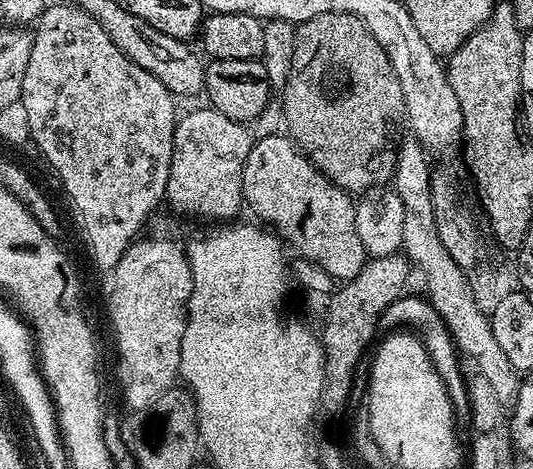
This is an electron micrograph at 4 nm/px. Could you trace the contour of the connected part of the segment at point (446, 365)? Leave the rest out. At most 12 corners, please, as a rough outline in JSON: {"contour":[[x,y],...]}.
{"contour":[[402,294],[377,331],[420,336],[447,386],[458,429],[472,429],[469,380],[439,310]]}

